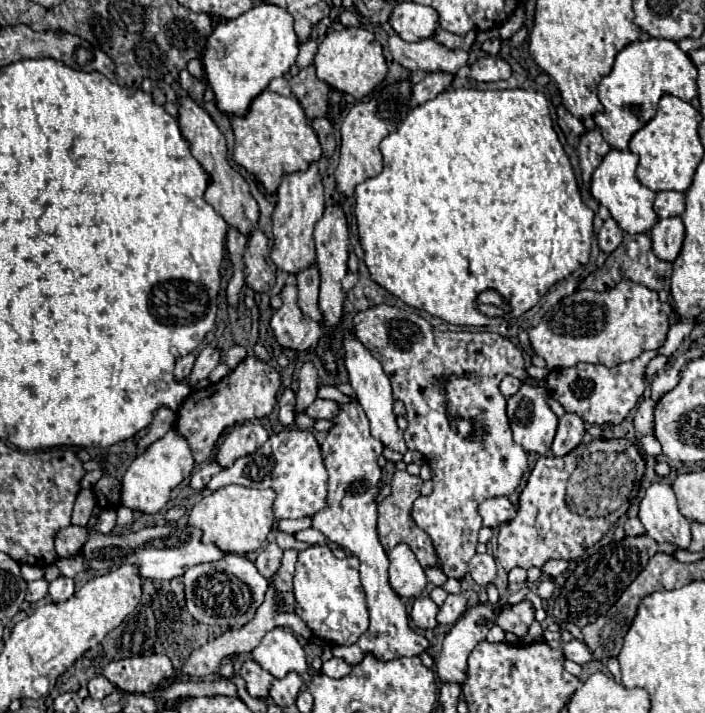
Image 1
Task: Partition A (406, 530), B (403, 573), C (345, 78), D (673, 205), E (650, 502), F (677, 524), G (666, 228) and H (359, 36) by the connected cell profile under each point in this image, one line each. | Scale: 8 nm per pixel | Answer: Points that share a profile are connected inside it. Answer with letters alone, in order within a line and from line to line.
A
B
C H
D
E F
G

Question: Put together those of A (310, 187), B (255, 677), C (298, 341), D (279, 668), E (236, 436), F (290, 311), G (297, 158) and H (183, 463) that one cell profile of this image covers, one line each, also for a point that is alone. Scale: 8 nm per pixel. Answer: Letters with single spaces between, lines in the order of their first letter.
A
B
C F
D
E
G
H

